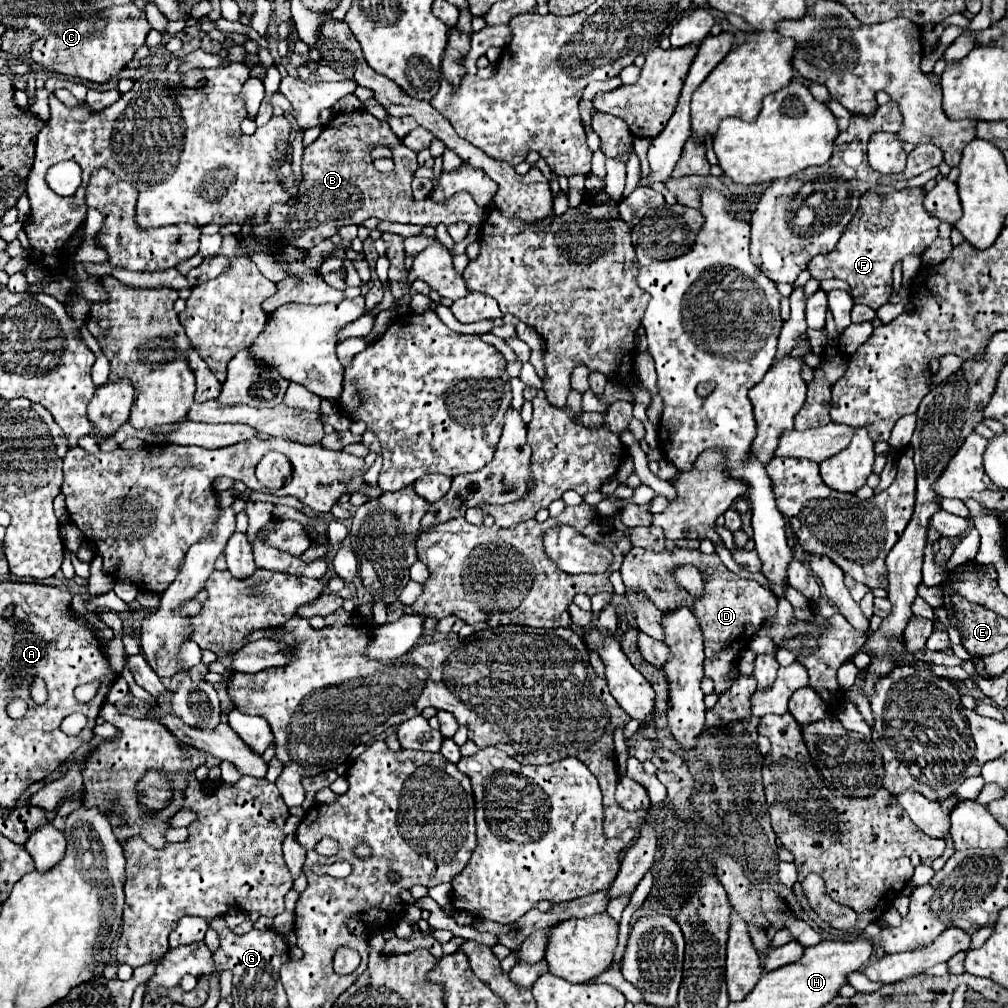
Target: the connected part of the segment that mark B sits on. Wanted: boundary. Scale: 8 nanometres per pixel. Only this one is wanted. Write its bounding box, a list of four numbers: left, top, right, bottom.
[240,110,486,252]

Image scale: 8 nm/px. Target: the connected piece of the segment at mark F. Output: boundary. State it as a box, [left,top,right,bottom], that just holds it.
[808,184,940,310]

